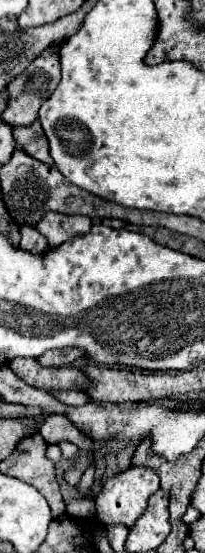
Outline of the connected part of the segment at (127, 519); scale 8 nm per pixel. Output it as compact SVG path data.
M129 467L121 473L117 473L115 477L107 479L103 489L99 491L99 495L95 497L97 503L97 519L105 525L125 525L131 527L137 517L143 515L145 507L147 507L147 499L151 493L155 493L159 489L159 477L157 473L151 473L151 469L145 467Z

